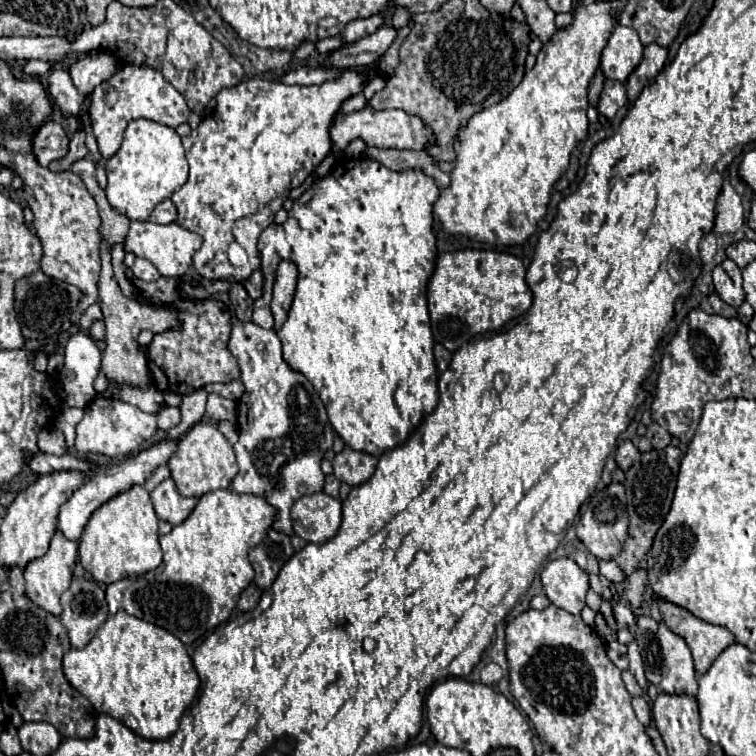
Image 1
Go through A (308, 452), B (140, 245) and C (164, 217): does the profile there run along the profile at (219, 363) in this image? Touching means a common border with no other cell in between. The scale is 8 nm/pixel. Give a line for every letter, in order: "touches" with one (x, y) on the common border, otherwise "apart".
A: touches (230, 351)
B: touches (175, 276)
C: apart

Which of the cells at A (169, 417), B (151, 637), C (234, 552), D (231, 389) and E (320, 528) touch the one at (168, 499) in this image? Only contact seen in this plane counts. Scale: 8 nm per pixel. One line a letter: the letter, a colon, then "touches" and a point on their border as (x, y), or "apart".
A: apart
B: apart
C: touches (188, 515)
D: apart
E: apart

